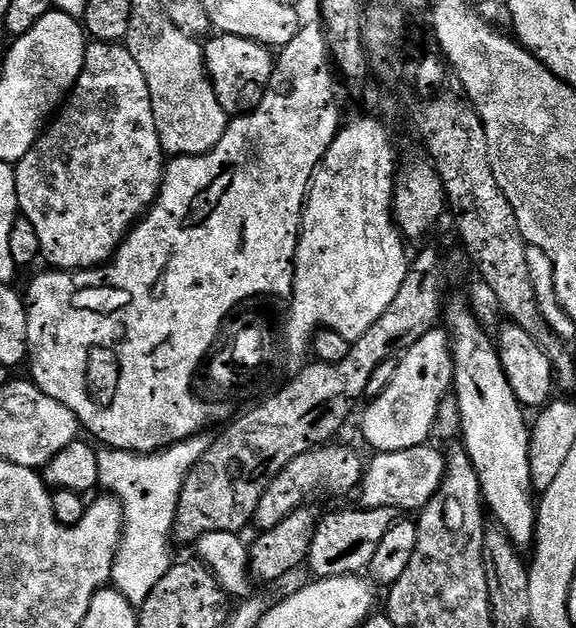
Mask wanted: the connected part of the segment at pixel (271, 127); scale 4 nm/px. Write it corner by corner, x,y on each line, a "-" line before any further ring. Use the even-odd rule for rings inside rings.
308,21
296,32
292,42
281,49
277,57
274,73
269,75
266,94
253,110
227,125
224,136
214,149
200,156
171,157
165,163
162,176
162,187
158,189
158,198
154,205
142,215
134,229
126,235
113,258
106,263
104,269
75,270
73,272
49,272
42,274
30,286
28,294
28,313
26,316
26,345
28,347
28,367
34,375
32,381
38,389
43,390
52,400
64,404
77,415
79,423
86,426
102,441
103,447
112,450
128,450
131,454
153,454
160,450
168,450
186,438
203,433
202,430
210,422
212,407
201,403
192,389
195,382
192,376
194,362
202,358
202,350
206,350
206,342
214,338
214,330
218,330
218,318
234,306
242,298
242,294
254,294
265,290
286,290
294,285
294,257
298,254
298,236
302,233
302,212
306,209
306,199
314,181
315,173
328,148
338,135
338,94
334,91
336,74
332,69
330,49
326,43
325,29
317,21

